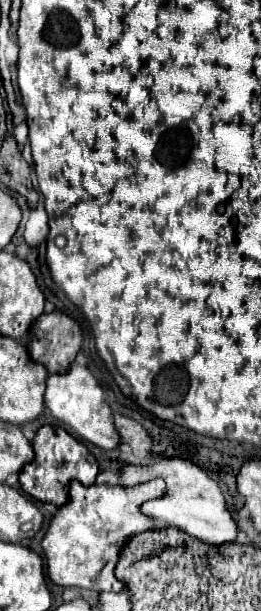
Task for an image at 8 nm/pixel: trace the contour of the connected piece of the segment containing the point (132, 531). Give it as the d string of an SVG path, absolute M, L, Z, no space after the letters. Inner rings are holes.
M153 479L143 485L91 485L85 487L79 481L71 483L69 503L59 507L51 519L49 531L43 539L47 555L47 573L55 585L95 589L95 591L125 591L125 583L115 577L115 565L121 549L133 539L133 535L155 529L153 519L141 513L141 505L153 497L165 495L165 483Z

